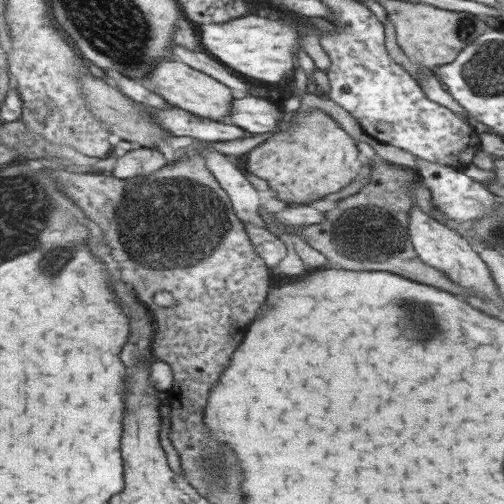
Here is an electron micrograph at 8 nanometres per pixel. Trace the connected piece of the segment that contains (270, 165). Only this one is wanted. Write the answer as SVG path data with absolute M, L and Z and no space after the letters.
M317 108L297 111L295 122L248 152L246 171L269 182L276 198L289 205L336 197L359 172L357 148L339 124Z

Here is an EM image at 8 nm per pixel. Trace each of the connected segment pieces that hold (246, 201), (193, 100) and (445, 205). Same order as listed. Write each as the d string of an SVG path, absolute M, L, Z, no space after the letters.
M199 148L198 154L207 158L207 166L219 180L219 184L227 191L232 199L232 205L237 216L246 224L261 224L261 198L257 194L257 188L251 186L251 180L246 178L246 171L239 170L235 161L231 161L229 155L221 154L209 148Z
M163 58L149 76L142 79L145 86L169 101L173 106L209 118L217 122L226 122L229 114L233 112L233 90L219 80L185 64L181 60Z
M415 157L415 164L421 184L431 194L431 206L437 210L437 214L441 214L447 227L454 228L460 223L479 220L497 209L497 196L489 192L483 182L467 177L462 169L427 162L419 157Z

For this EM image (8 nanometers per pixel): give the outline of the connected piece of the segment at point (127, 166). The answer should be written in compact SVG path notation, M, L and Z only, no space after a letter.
M137 146L116 160L112 174L123 179L147 176L168 163L167 158L158 150Z

